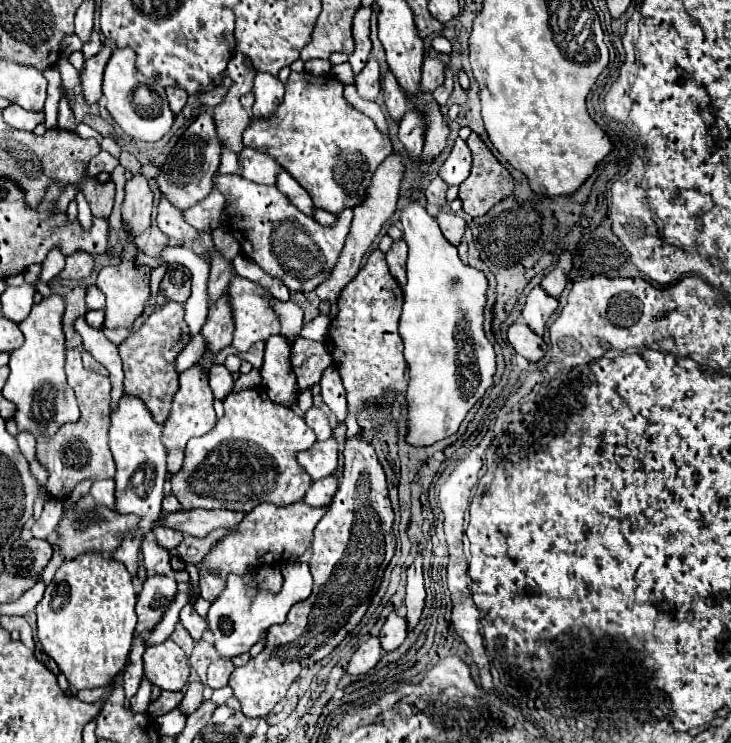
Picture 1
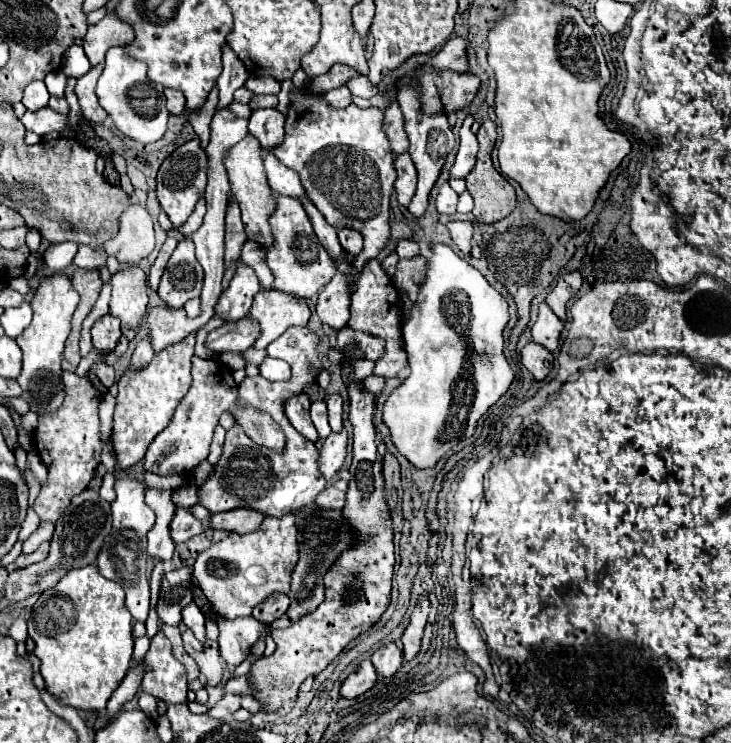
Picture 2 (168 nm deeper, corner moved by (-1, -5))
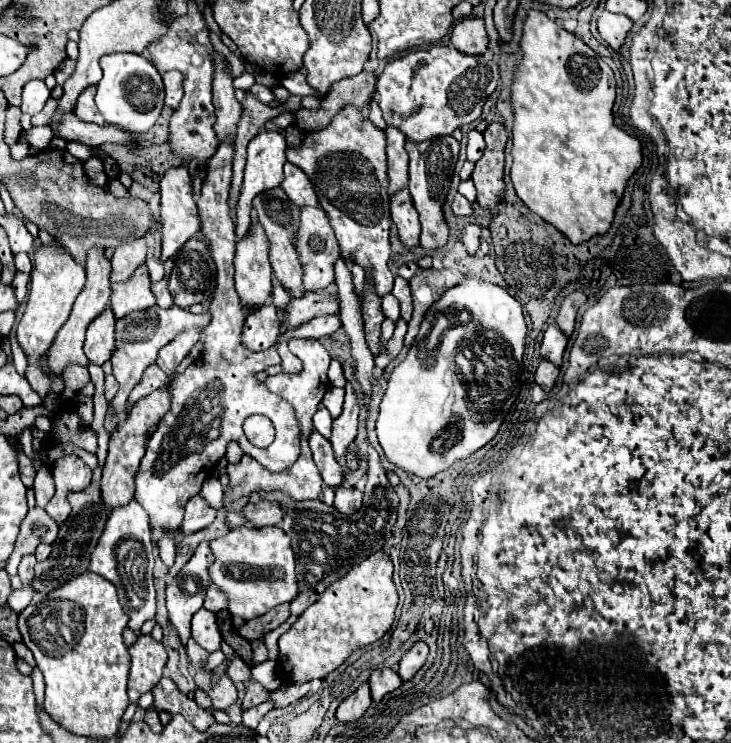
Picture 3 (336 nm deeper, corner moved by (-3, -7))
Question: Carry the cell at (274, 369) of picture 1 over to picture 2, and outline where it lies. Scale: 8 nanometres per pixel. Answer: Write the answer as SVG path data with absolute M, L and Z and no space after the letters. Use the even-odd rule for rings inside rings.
M300 394L300 396L294 396L290 398L286 404L286 416L288 420L292 422L292 426L310 442L316 442L318 440L318 434L314 430L314 424L310 422L310 400L306 394Z

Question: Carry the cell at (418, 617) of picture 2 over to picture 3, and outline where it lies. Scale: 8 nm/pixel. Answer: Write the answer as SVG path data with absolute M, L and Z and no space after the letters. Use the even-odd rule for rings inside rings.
M418 640L398 662L398 674L402 680L410 680L418 668L426 662L426 656L428 656L428 644Z

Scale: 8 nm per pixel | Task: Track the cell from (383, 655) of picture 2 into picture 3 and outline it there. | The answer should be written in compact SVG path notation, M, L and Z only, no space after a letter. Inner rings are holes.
M382 666L382 668L376 668L370 674L368 684L370 684L370 690L372 690L372 700L380 702L388 692L396 690L402 684L402 680L400 680L400 676L398 676L398 672L394 668Z

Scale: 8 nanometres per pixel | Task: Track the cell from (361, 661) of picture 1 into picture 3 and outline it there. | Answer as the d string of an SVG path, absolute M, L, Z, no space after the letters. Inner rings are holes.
M364 682L356 692L352 692L348 698L344 698L336 710L336 720L338 722L354 722L358 720L368 706L372 704L372 694L368 688L368 682Z

